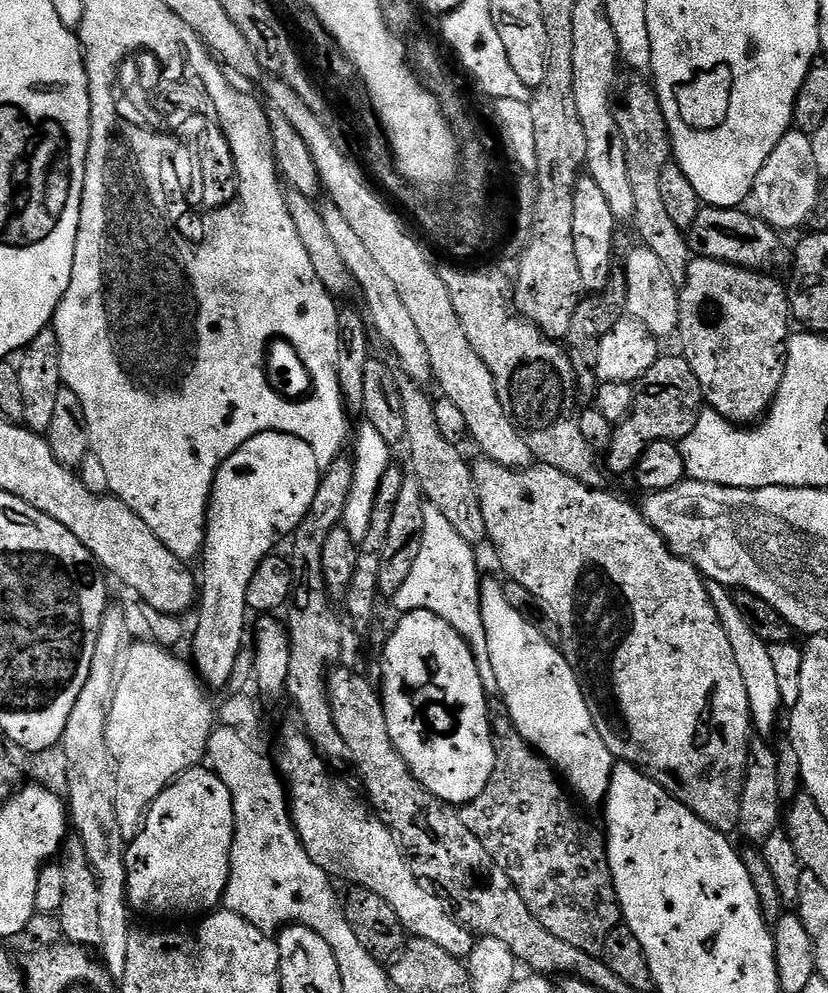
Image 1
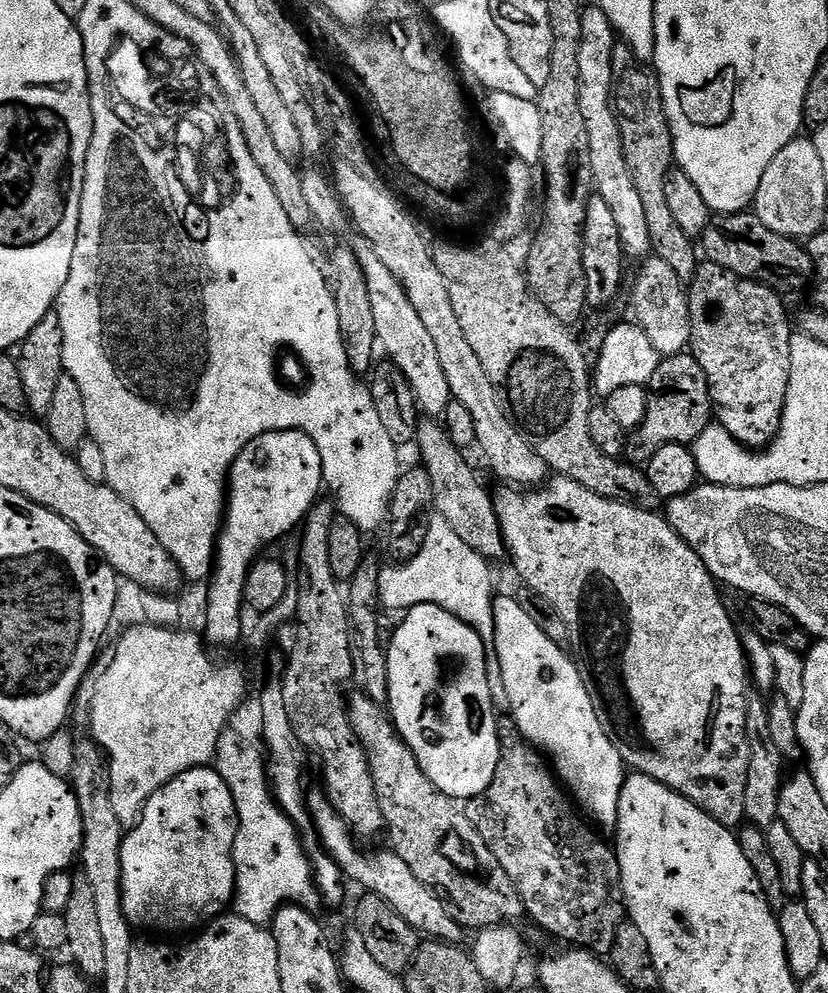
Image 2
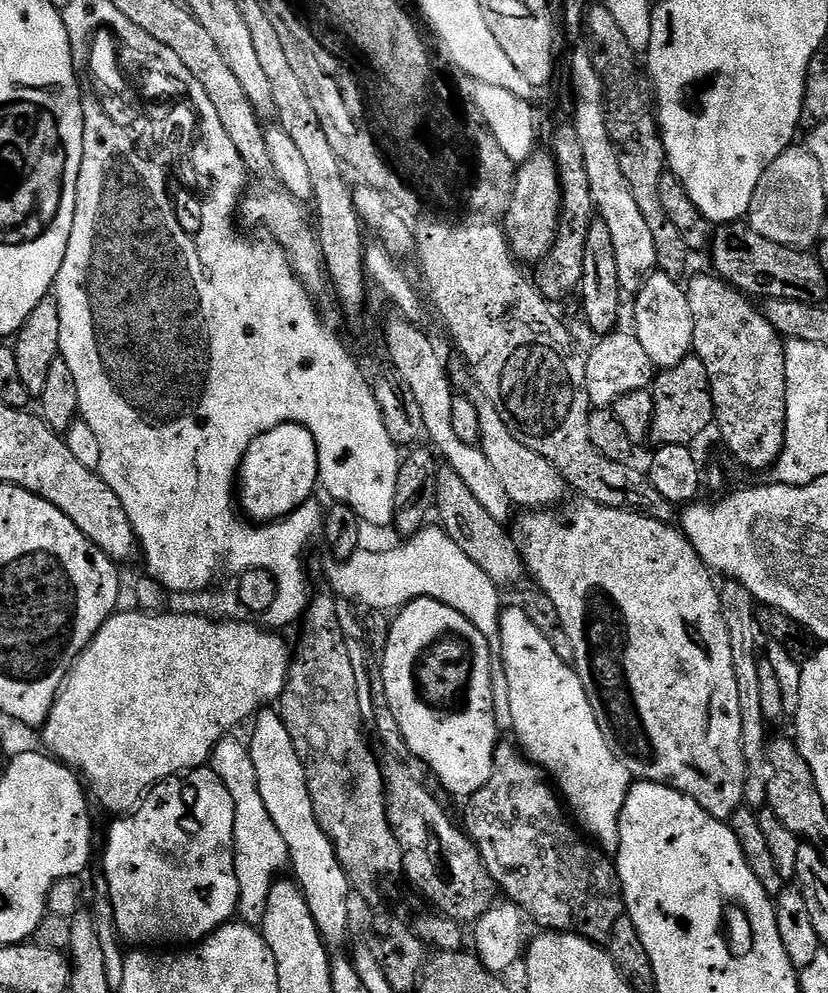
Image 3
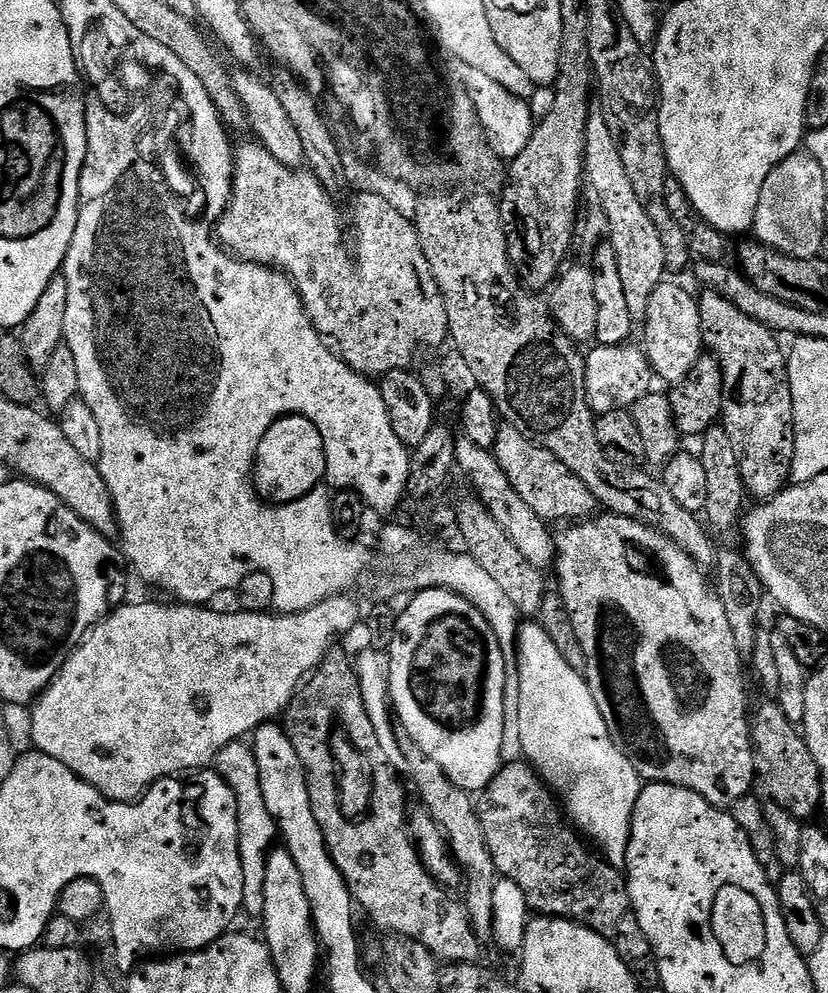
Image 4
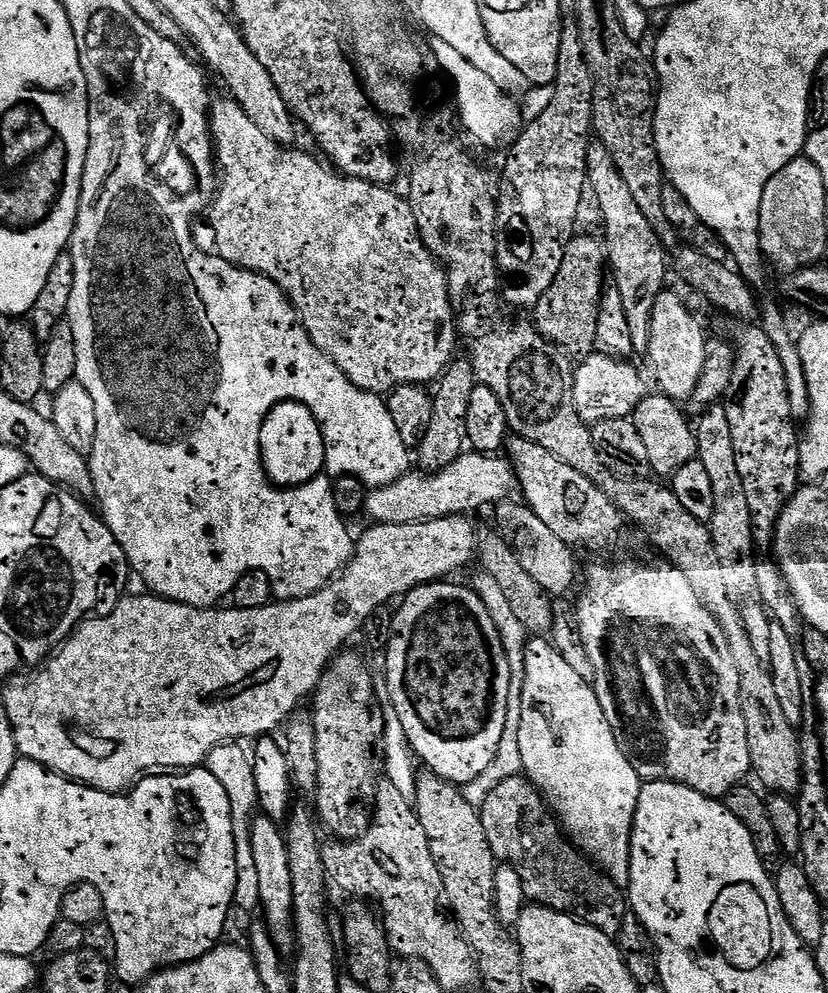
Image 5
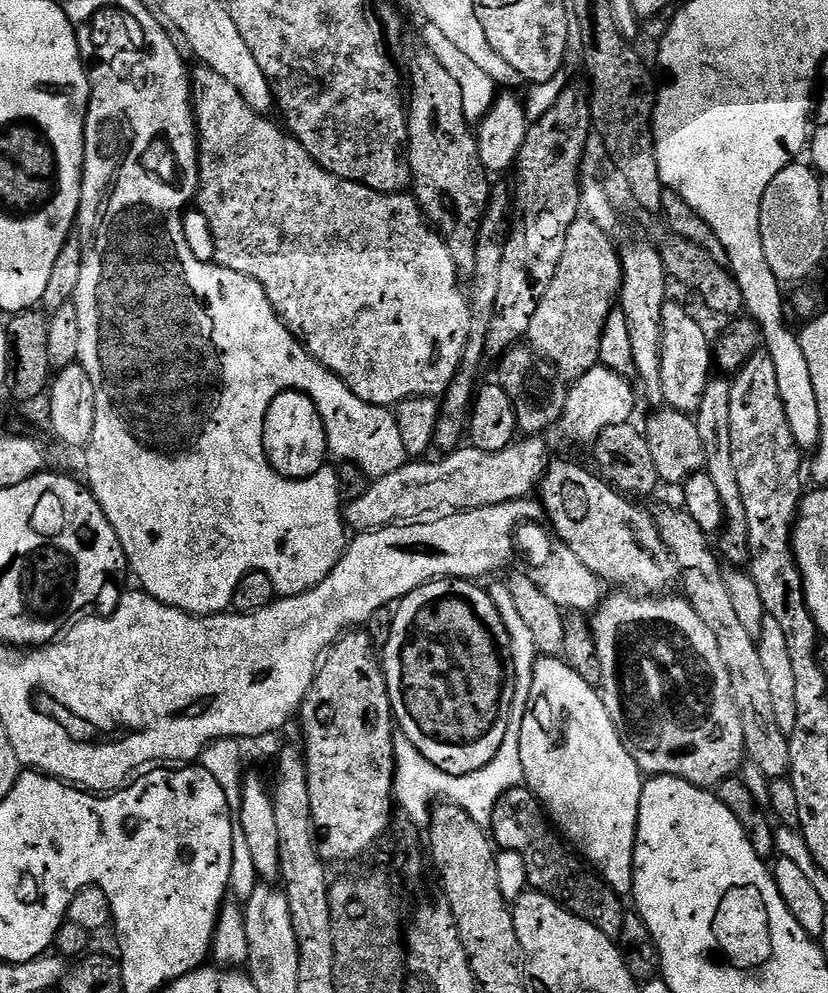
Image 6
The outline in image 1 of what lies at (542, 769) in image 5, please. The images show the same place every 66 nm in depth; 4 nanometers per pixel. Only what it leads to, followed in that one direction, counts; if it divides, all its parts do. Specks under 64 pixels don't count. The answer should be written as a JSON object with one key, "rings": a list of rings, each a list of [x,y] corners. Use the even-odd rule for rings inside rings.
{"rings":[[[485,575],[480,582],[480,600],[490,645],[490,662],[498,678],[498,696],[508,708],[514,726],[526,743],[562,774],[563,783],[577,797],[580,795],[588,804],[603,805],[610,790],[614,757],[606,742],[602,742],[598,726],[594,726],[580,677],[563,651],[510,606],[501,581]]]}

